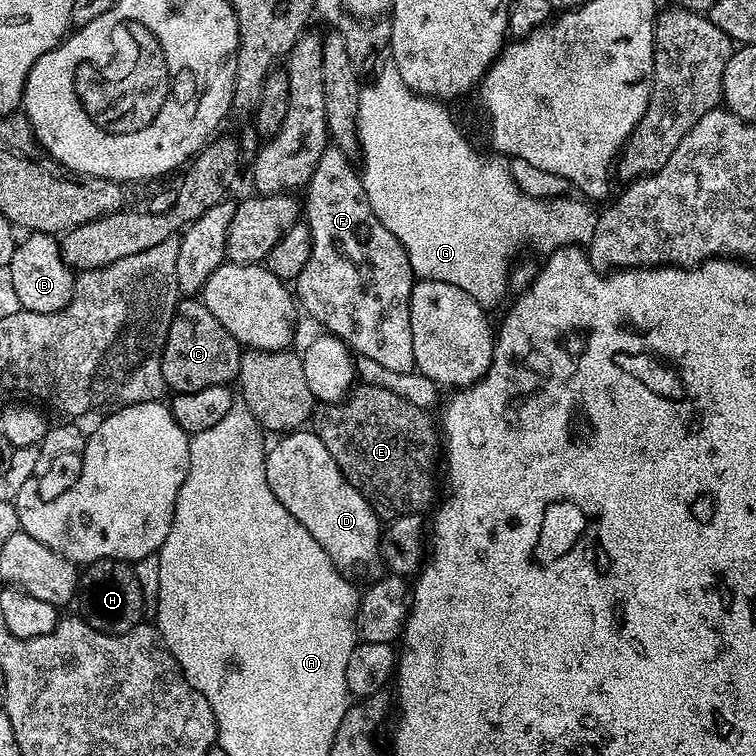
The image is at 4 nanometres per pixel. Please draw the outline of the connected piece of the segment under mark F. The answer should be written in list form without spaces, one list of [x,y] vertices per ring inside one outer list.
[[[329,146],[322,158],[318,158],[318,166],[314,166],[314,174],[308,179],[308,197],[302,200],[302,216],[312,235],[312,249],[302,274],[294,282],[294,292],[299,307],[312,308],[313,318],[324,320],[328,327],[325,329],[344,341],[356,356],[374,358],[378,366],[387,366],[389,370],[411,372],[416,364],[410,328],[410,296],[414,283],[410,258],[402,242],[398,242],[398,238],[378,222],[374,210],[370,210],[370,198],[366,198],[361,173],[351,162],[342,149]]]

